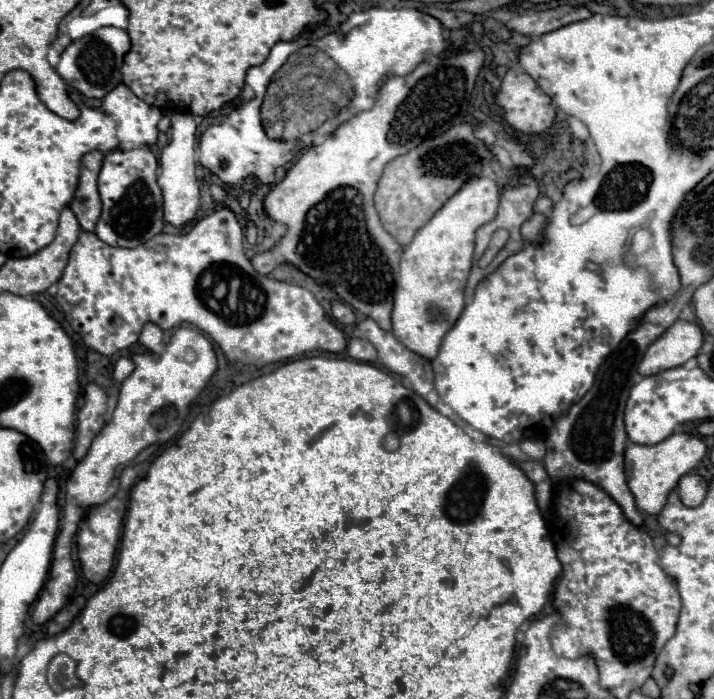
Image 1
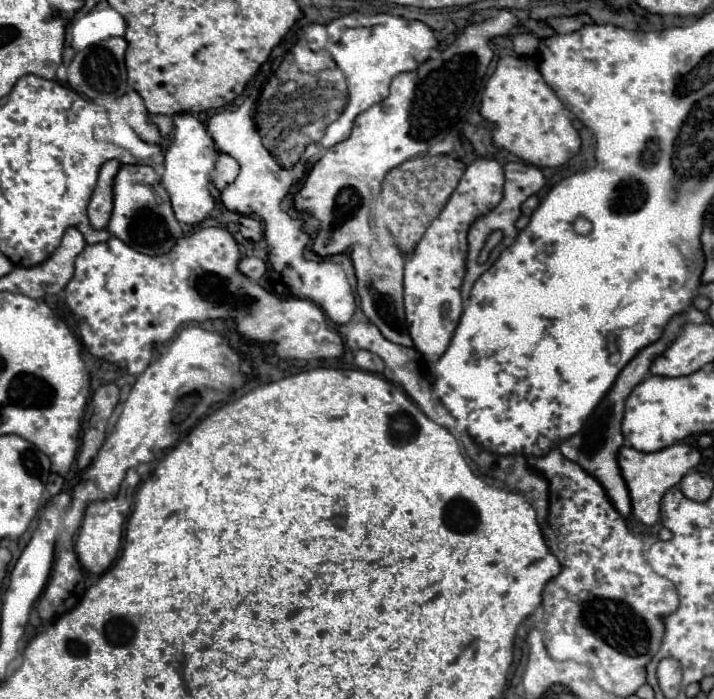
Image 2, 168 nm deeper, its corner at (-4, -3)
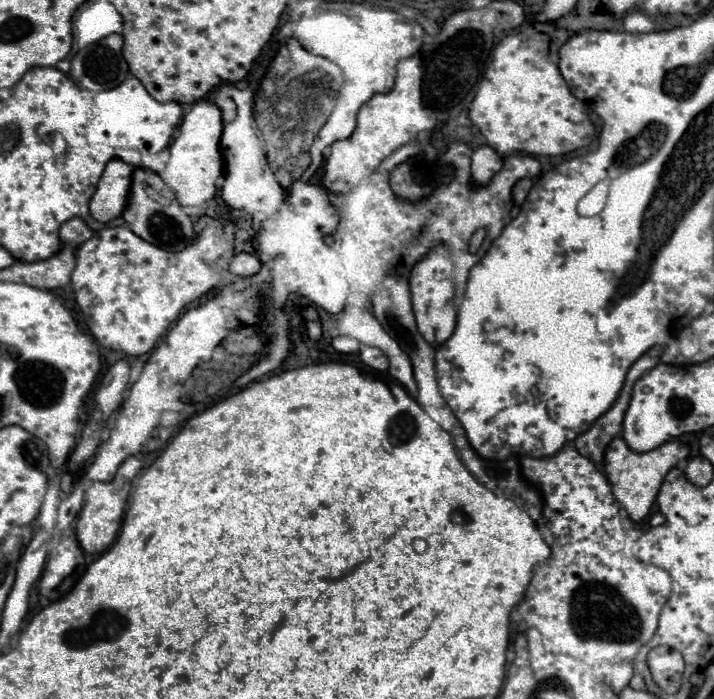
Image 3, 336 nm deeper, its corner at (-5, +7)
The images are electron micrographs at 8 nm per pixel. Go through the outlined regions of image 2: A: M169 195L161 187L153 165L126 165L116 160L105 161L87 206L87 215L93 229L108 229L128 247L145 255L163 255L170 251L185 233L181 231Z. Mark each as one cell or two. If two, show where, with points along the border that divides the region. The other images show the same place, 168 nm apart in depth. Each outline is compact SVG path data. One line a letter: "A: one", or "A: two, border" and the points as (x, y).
A: two, border (121, 164), (112, 180), (112, 208), (106, 227)

